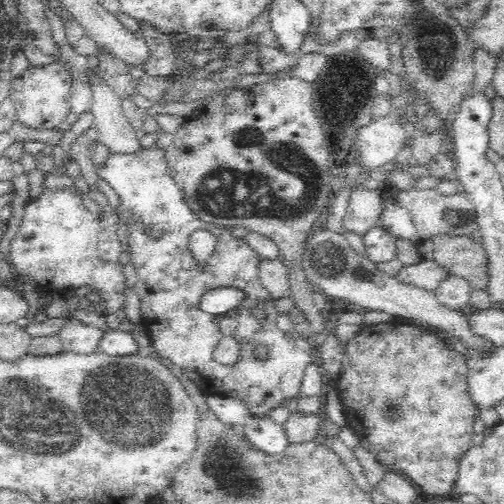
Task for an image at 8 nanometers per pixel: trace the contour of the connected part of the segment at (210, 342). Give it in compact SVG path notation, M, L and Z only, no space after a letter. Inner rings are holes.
M155 144L153 147L150 148L138 148L136 152L132 152L130 154L124 153L115 153L110 154L107 158L107 162L104 166L98 169L99 178L104 179L108 184L115 190L116 194L119 196L119 205L120 205L120 212L122 214L126 214L126 218L124 218L127 222L130 223L130 226L134 226L134 223L137 222L139 225L142 225L142 230L146 233L146 236L142 238L142 236L127 236L128 239L128 250L130 251L130 260L129 262L133 264L135 267L134 270L136 271L136 277L138 282L136 282L134 288L134 292L138 294L140 297L141 308L140 308L140 315L143 318L142 324L144 326L144 333L146 333L149 338L151 339L154 347L157 351L163 355L168 360L172 361L172 364L176 364L176 366L180 366L182 368L183 373L196 384L196 386L203 392L204 395L206 394L213 394L222 396L222 398L236 398L238 402L242 402L242 404L246 404L246 408L250 411L250 417L254 419L262 419L266 420L269 417L270 412L274 410L274 408L278 408L278 406L285 406L286 400L299 400L301 398L302 389L301 384L304 378L304 373L306 367L315 361L316 351L310 347L310 344L307 342L306 338L298 337L293 331L291 332L282 332L280 328L276 325L277 318L279 316L276 306L274 306L274 297L270 295L266 286L262 285L262 258L259 256L257 252L254 252L253 248L250 248L250 245L247 243L245 237L243 238L236 238L234 234L232 234L232 228L221 227L212 223L204 222L200 220L193 212L192 209L186 204L185 201L185 192L182 187L180 181L170 176L169 168L167 165L167 160L165 157L166 151L161 144ZM206 229L210 232L213 232L216 235L218 240L217 248L213 252L212 256L208 258L206 264L204 266L200 266L199 262L195 260L195 258L189 253L189 236L196 230ZM236 286L242 288L246 292L246 300L242 302L236 310L232 310L232 312L228 312L228 314L222 314L221 316L214 317L213 315L206 314L200 311L199 303L202 299L202 296L209 292L209 290L216 289L219 287L230 287ZM224 337L232 338L239 347L239 354L238 360L236 362L232 362L232 364L220 364L214 360L214 350L216 346L220 343L220 340ZM258 342L266 342L266 346L270 349L270 354L268 354L268 358L266 358L266 362L256 362L254 360L254 356L252 356L254 348L257 346Z

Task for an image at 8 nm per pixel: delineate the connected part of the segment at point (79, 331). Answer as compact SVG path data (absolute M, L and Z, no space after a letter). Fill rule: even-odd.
M68 320L57 336L63 345L63 351L76 355L88 355L99 351L104 333L99 328Z

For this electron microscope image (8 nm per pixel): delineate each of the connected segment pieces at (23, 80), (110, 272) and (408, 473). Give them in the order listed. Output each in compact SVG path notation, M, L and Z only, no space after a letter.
M63 61L30 67L15 78L10 86L9 97L16 109L17 122L36 130L58 130L71 112L71 75Z
M70 189L42 190L42 194L31 196L26 202L22 216L22 224L11 240L11 262L20 277L29 276L37 282L37 285L46 290L67 288L67 293L76 287L94 285L100 288L104 294L104 311L106 314L117 313L123 309L125 303L125 278L123 268L117 263L104 264L96 253L96 244L100 230L100 219L92 215L86 207L80 194L75 194Z
M385 322L375 325L362 325L359 334L344 348L344 359L342 368L336 380L336 392L338 393L348 427L355 431L359 438L358 446L366 452L372 453L375 458L386 468L397 470L411 480L422 492L423 495L451 496L450 484L454 482L458 470L458 462L463 452L471 445L474 419L478 414L477 406L470 401L470 395L466 390L467 355L449 349L445 342L442 342L433 332L428 333L427 329L417 324L404 324L396 322Z

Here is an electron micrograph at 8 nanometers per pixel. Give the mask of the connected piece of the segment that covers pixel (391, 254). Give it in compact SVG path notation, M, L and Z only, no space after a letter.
M380 224L371 228L363 238L363 245L367 257L378 264L386 264L397 259L397 238L392 236Z

